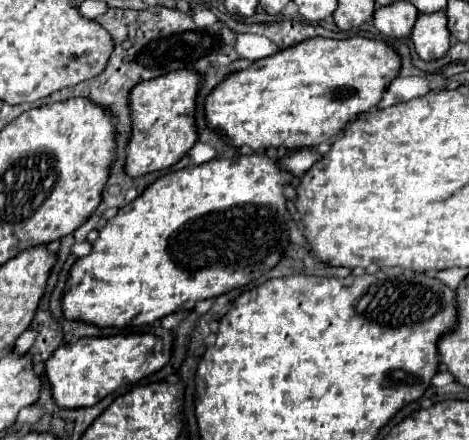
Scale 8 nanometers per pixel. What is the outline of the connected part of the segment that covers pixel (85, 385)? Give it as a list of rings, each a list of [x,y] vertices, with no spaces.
[[[164,330],[164,334],[116,334],[100,338],[82,338],[72,344],[60,346],[46,362],[46,374],[52,384],[54,400],[62,408],[94,406],[104,396],[124,390],[142,378],[162,370],[172,358],[174,334]]]

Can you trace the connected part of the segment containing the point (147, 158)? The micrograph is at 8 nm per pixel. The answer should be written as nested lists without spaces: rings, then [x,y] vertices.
[[[192,70],[168,72],[154,80],[138,84],[130,94],[132,110],[132,140],[128,144],[126,172],[130,176],[144,176],[148,172],[168,170],[178,160],[182,160],[198,140],[198,130],[194,122],[196,94],[204,82],[204,74]]]

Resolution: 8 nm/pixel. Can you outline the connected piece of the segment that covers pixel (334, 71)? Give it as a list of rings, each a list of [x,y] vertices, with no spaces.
[[[312,38],[230,74],[206,98],[206,122],[234,148],[312,148],[340,138],[354,116],[376,110],[400,68],[400,54],[380,40]]]

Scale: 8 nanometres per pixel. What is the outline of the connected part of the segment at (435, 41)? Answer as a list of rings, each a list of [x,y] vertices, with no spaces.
[[[444,10],[432,14],[418,14],[410,38],[422,60],[442,58],[450,48],[450,32],[446,28]]]

